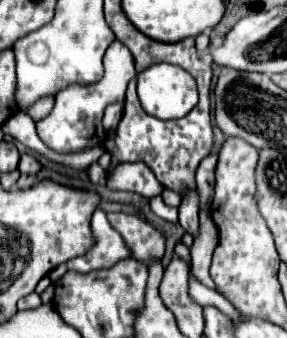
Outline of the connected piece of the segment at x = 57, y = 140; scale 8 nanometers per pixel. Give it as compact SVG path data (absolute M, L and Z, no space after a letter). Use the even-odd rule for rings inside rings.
M114 40L105 52L103 57L104 75L102 80L98 80L96 84L88 84L88 86L68 86L64 90L60 90L56 94L56 104L52 108L52 112L42 118L40 122L36 122L36 130L40 140L54 152L76 152L76 150L86 150L92 146L100 146L106 140L106 130L102 126L102 116L106 106L114 104L114 102L122 102L124 100L124 92L128 82L136 76L134 70L134 60L130 50Z

